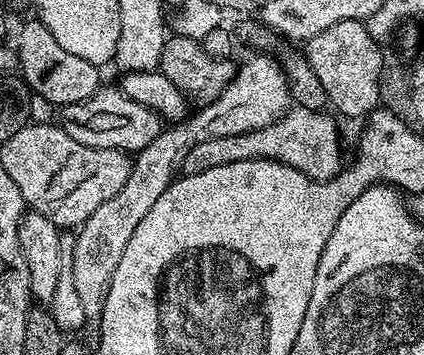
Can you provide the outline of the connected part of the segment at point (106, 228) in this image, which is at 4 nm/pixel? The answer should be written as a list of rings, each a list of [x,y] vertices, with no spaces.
[[[255,52],[240,70],[238,67],[232,73],[231,83],[221,96],[200,105],[196,114],[195,111],[188,113],[182,122],[168,125],[145,149],[138,151],[121,192],[117,192],[113,200],[105,200],[105,204],[101,204],[97,212],[78,227],[75,247],[69,250],[69,271],[88,323],[98,323],[103,315],[103,305],[109,296],[117,264],[121,264],[121,256],[137,224],[141,224],[141,220],[145,220],[145,212],[157,204],[157,196],[161,196],[161,192],[169,189],[175,181],[177,171],[182,167],[185,156],[189,156],[193,144],[201,144],[201,140],[217,140],[217,136],[248,134],[273,124],[287,113],[293,102],[291,89],[287,87],[287,74],[280,59],[271,56],[267,52]]]

